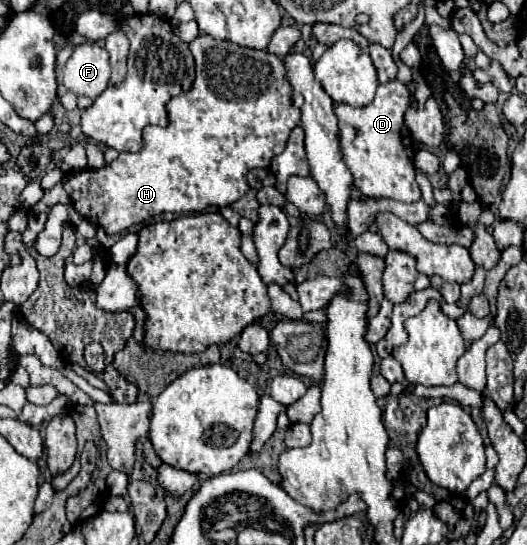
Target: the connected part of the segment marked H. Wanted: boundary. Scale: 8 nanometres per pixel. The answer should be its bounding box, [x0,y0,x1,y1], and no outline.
[63,33,301,233]

